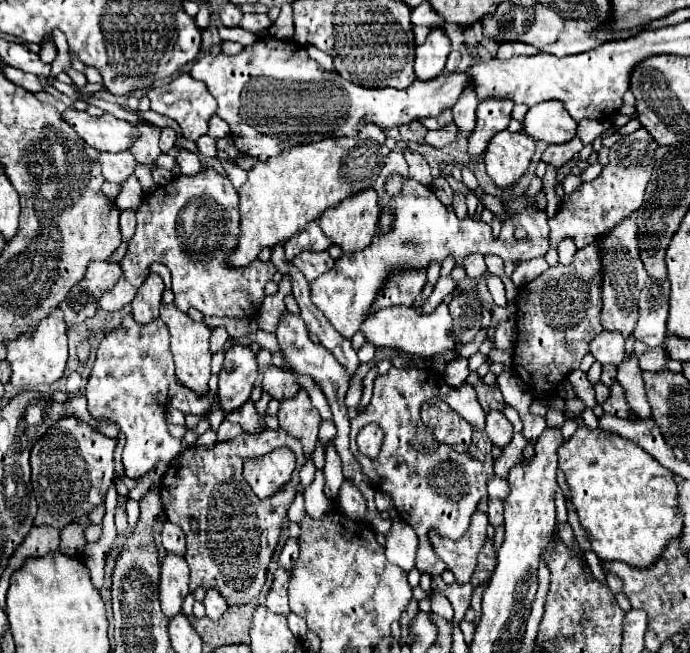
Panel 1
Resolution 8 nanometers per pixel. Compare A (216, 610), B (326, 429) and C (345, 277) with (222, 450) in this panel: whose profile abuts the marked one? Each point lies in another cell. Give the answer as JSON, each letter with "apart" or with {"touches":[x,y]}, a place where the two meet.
{"A":{"touches":[221,595]},"B":"apart","C":"apart"}

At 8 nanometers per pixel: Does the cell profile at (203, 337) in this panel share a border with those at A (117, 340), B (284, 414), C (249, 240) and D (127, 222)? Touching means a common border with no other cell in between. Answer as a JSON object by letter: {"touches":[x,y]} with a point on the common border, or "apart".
{"A":{"touches":[169,345]},"B":"apart","C":"apart","D":"apart"}

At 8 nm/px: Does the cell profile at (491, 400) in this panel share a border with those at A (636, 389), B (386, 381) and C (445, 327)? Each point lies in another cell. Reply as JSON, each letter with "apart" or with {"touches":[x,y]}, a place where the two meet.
{"A":"apart","B":{"touches":[476,396]},"C":"apart"}

